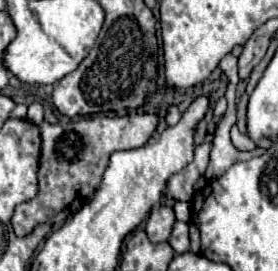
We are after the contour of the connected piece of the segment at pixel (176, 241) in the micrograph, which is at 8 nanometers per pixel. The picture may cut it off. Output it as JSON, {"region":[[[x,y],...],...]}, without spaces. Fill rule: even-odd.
{"region":[[[175,222],[169,244],[177,254],[189,252],[189,226],[185,222]]]}

